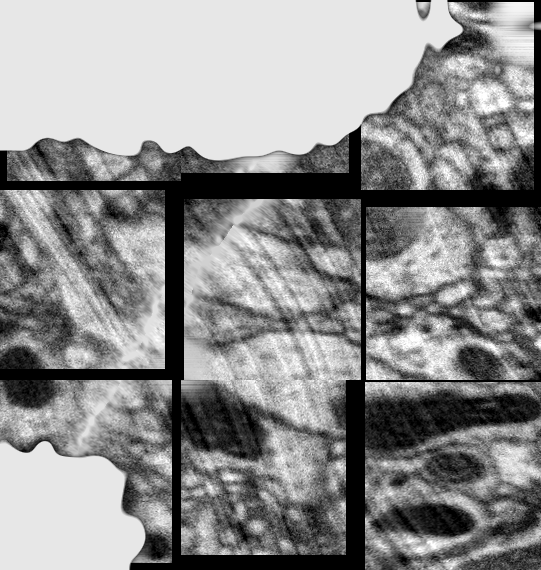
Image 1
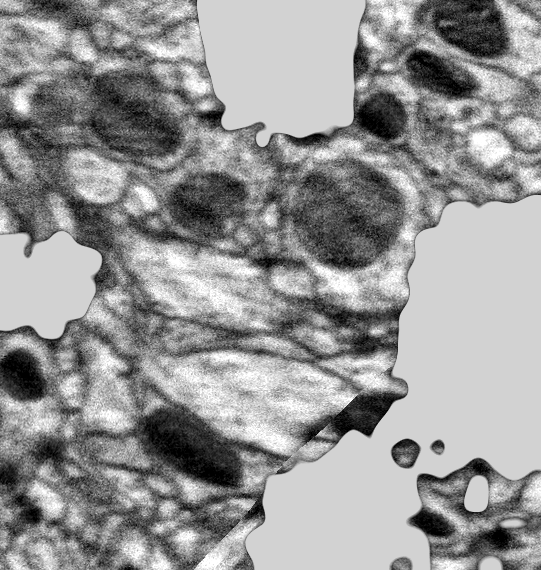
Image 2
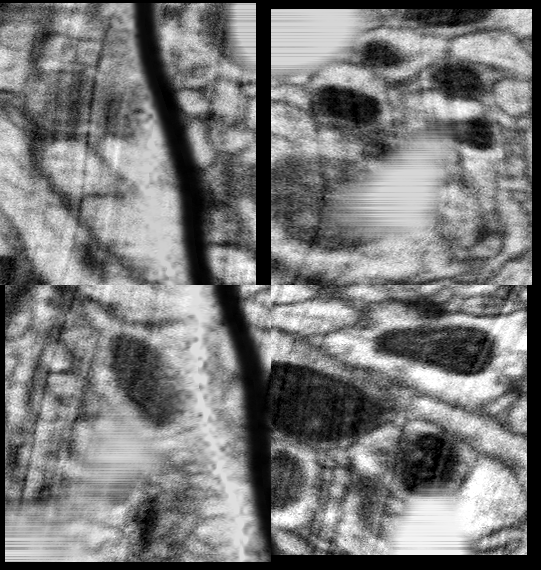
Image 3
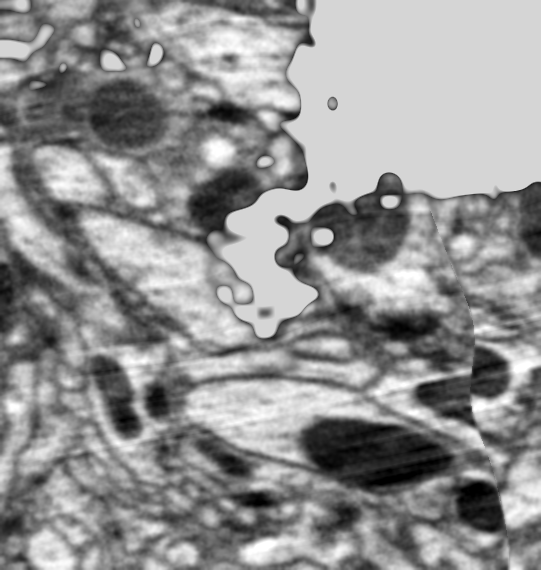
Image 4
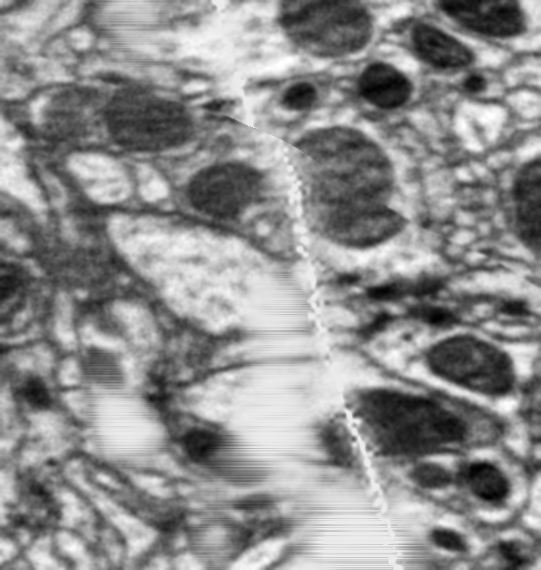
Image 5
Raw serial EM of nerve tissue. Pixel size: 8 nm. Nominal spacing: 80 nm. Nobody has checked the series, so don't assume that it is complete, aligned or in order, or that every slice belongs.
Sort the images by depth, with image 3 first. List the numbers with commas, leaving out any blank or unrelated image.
3, 4, 5, 2, 1

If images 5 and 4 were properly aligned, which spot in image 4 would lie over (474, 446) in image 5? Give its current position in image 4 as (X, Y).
(475, 473)

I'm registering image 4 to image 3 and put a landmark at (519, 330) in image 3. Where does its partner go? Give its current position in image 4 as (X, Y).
(519, 354)

